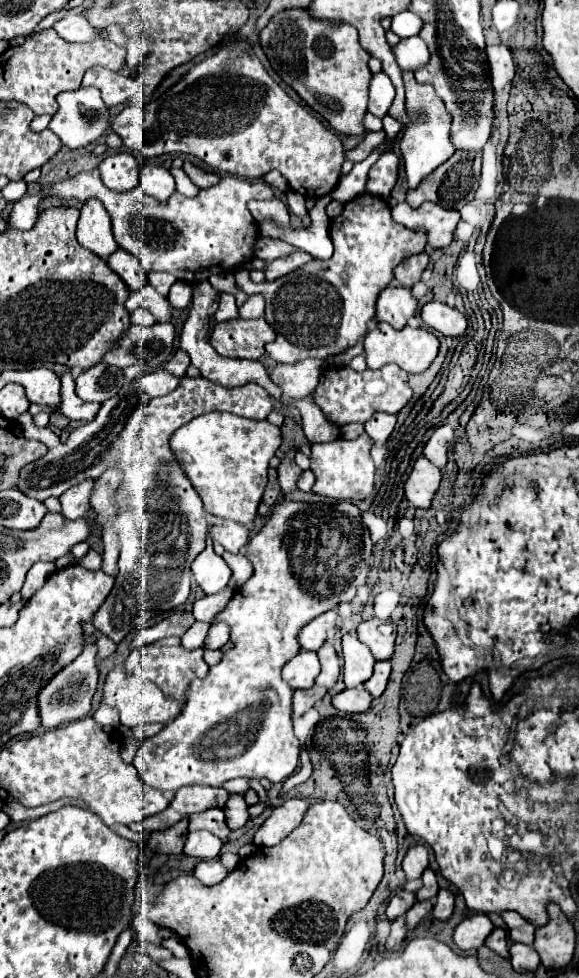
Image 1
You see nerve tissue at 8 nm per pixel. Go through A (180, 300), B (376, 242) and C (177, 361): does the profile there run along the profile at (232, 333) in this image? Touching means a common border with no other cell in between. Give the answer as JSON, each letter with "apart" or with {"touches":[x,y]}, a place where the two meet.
{"A":"apart","B":{"touches":[274,331]},"C":"apart"}

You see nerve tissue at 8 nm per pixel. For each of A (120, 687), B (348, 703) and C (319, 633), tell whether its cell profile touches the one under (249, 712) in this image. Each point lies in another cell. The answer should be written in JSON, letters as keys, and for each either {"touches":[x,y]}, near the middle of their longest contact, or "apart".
{"A":{"touches":[176,716]},"B":"apart","C":{"touches":[309,622]}}

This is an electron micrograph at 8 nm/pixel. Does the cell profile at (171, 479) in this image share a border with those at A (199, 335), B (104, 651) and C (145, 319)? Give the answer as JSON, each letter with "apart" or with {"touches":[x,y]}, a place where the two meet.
{"A":{"touches":[241,385]},"B":{"touches":[108,636]},"C":"apart"}

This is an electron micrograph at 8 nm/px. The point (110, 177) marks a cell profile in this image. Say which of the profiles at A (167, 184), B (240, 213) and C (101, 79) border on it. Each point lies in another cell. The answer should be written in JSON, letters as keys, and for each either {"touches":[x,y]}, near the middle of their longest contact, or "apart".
{"A":{"touches":[139,175]},"B":{"touches":[112,188]},"C":"apart"}

